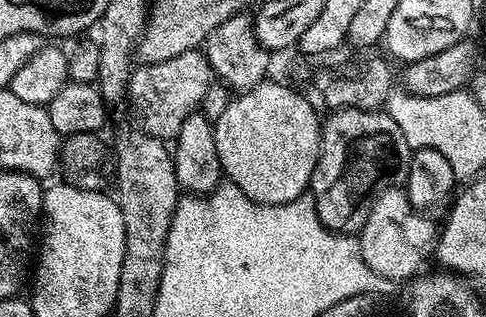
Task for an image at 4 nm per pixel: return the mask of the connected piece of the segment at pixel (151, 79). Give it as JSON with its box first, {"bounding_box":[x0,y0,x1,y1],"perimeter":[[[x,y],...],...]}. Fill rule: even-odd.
{"bounding_box":[126,49,213,141],"perimeter":[[[196,49],[169,57],[169,61],[136,66],[127,82],[126,98],[135,106],[142,130],[155,139],[174,141],[181,133],[181,125],[185,125],[185,117],[196,114],[204,106],[212,82],[213,72],[206,54]]]}

